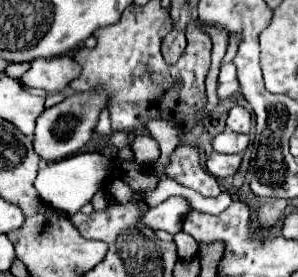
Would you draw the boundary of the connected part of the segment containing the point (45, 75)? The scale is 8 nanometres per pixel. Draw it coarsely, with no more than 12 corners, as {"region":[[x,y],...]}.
{"region":[[70,56],[38,58],[22,82],[60,92],[78,78]]}

